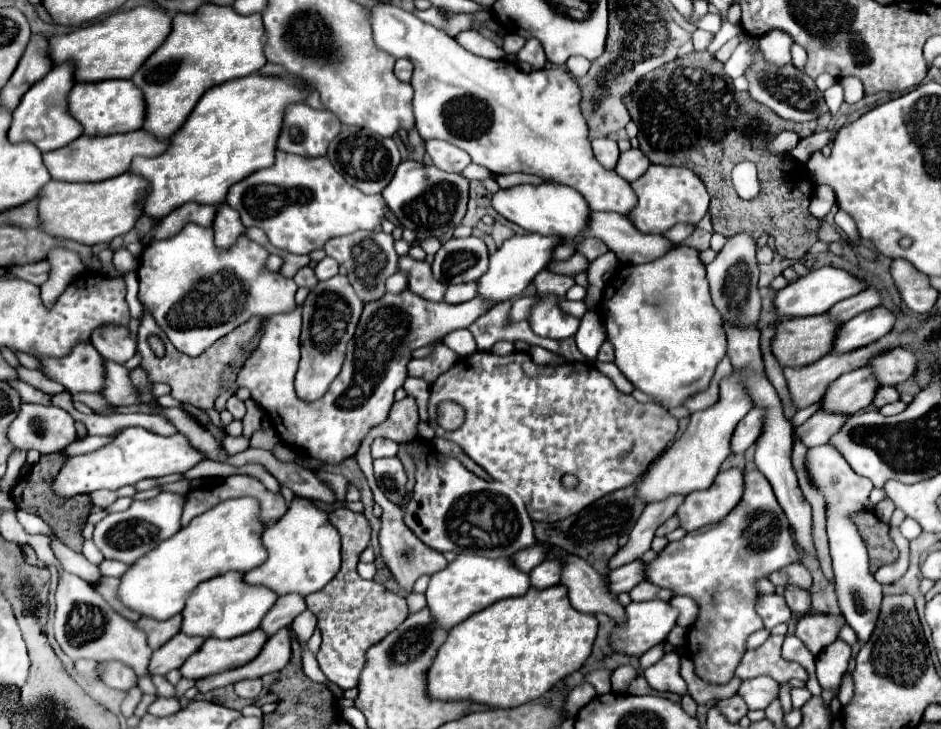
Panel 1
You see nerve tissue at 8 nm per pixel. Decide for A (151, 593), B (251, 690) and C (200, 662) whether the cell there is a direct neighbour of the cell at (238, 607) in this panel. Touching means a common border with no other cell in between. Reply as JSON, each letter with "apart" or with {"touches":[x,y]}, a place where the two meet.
{"A":{"touches":[208,579]},"B":"apart","C":{"touches":[232,637]}}

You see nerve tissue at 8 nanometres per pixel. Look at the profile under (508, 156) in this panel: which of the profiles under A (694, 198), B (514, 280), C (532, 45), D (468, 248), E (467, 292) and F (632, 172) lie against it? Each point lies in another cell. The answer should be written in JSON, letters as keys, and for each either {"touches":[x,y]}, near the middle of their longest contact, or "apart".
{"A":{"touches":[636,198]},"B":"apart","C":{"touches":[541,68]},"D":"apart","E":"apart","F":{"touches":[621,176]}}

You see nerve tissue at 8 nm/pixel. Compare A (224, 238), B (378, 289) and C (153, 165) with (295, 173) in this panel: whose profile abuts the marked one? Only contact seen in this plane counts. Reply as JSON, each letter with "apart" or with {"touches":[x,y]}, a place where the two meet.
{"A":{"touches":[238,214]},"B":{"touches":[349,233]},"C":{"touches":[250,175]}}

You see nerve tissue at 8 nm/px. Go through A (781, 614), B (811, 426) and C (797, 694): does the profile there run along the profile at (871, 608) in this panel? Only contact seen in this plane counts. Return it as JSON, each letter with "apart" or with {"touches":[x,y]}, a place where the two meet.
{"A":"apart","B":{"touches":[818,445]},"C":"apart"}

